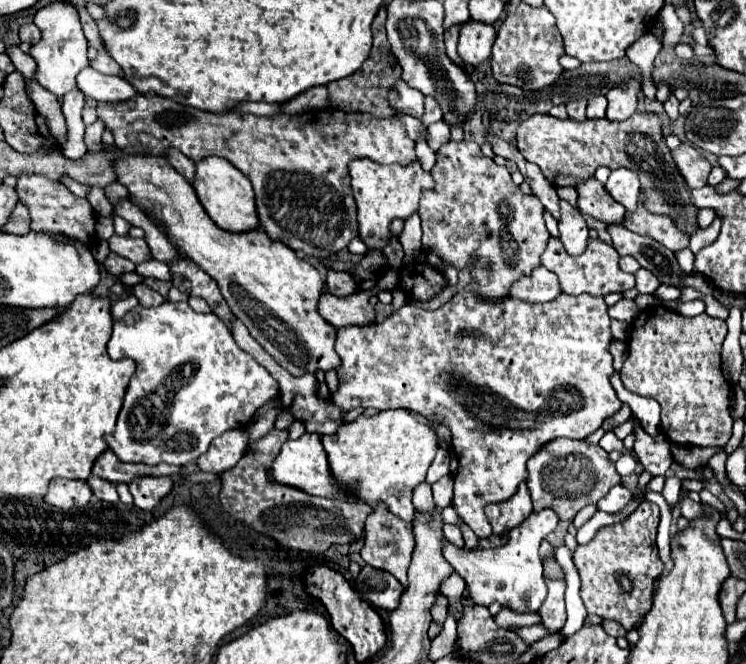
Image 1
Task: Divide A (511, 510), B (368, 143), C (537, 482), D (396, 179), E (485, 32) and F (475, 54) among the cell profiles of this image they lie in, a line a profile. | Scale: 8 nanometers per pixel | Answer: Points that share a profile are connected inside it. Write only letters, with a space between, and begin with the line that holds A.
A
B
C
D
E F

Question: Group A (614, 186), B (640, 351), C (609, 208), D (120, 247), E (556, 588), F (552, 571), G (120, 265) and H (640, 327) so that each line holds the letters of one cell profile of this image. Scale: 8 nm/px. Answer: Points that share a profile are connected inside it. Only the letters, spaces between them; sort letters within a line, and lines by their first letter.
A
B H
C
D
E
F
G

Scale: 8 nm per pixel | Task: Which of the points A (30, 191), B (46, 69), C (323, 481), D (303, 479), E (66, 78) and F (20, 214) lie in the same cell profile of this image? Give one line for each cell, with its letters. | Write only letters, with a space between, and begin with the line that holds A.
A
B E
C D
F

